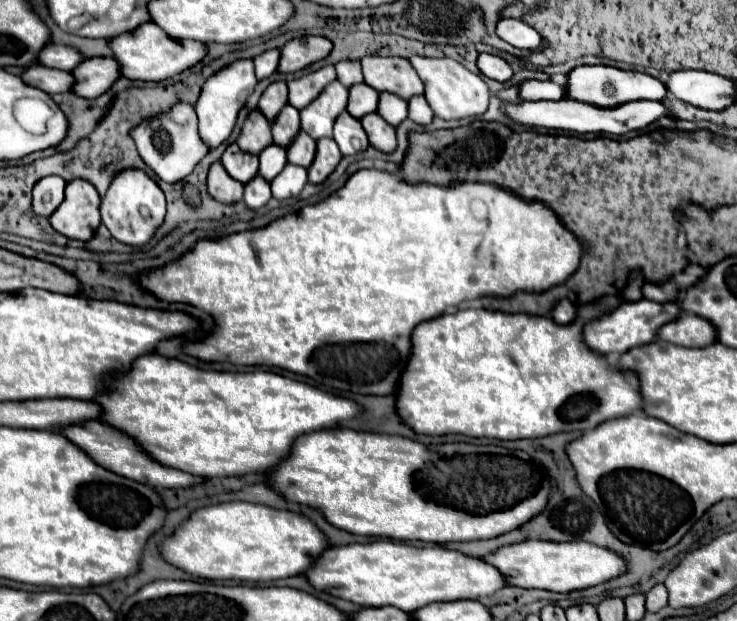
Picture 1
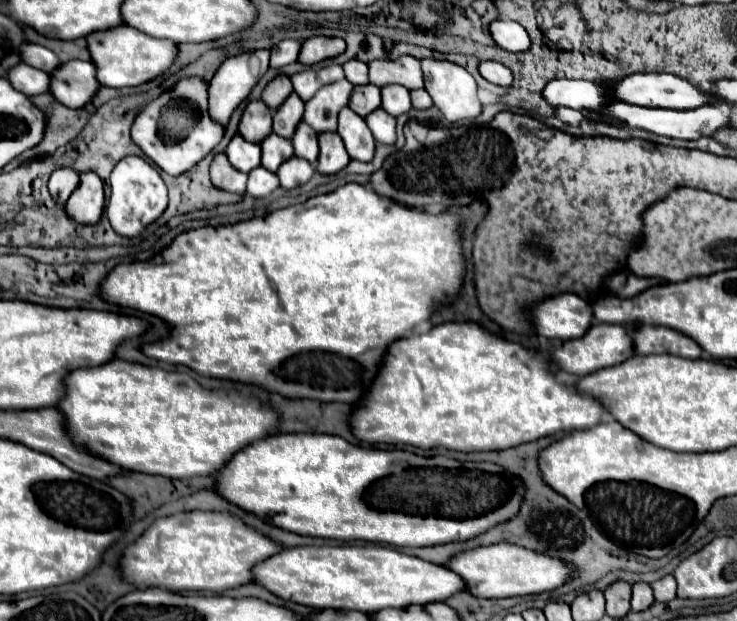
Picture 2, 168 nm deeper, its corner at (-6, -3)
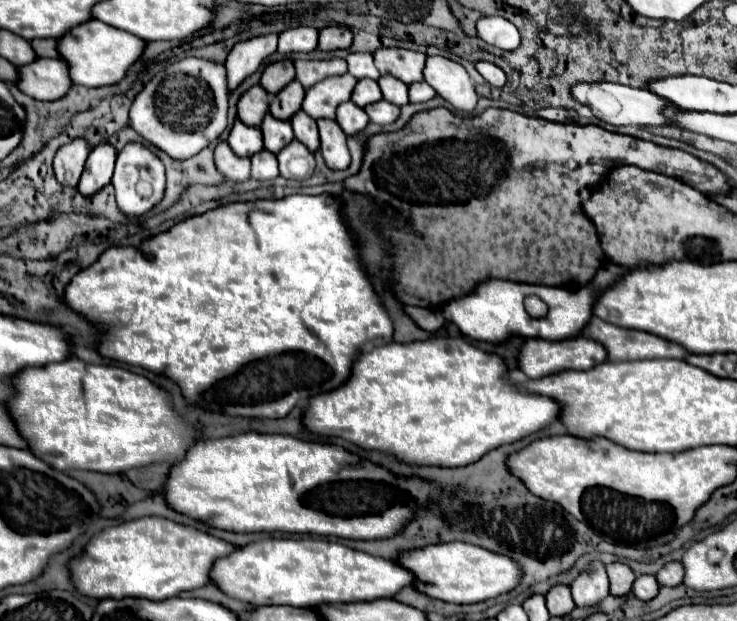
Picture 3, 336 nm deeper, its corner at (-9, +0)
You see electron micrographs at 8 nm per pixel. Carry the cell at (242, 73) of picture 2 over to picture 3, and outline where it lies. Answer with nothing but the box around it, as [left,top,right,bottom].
[224,34,276,90]

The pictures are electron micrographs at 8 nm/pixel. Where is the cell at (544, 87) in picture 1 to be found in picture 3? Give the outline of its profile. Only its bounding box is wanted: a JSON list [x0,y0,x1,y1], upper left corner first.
[572,84,678,126]

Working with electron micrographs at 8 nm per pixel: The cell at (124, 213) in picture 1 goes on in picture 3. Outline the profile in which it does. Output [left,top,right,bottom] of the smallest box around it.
[112,142,164,216]

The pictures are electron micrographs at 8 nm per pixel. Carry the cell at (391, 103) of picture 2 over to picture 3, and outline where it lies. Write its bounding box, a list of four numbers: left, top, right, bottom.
[378,76,408,106]

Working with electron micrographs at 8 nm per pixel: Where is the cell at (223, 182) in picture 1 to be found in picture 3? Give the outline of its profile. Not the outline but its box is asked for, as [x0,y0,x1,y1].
[214,142,250,182]

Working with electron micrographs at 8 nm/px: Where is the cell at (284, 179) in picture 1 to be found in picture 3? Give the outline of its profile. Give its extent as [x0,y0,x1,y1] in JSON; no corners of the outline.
[278,140,314,180]

